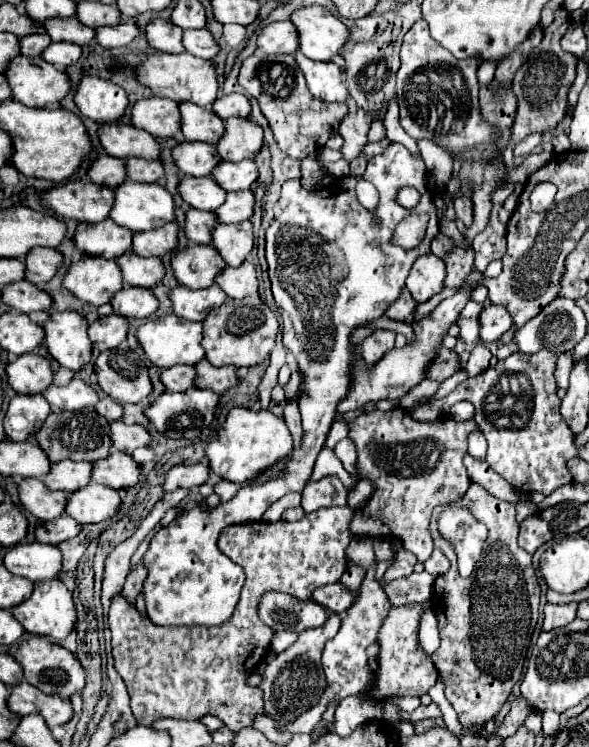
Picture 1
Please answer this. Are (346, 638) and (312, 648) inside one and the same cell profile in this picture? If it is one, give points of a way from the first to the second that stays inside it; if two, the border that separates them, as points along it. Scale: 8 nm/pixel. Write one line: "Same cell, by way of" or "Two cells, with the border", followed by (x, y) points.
Two cells, with the border (315, 703), (324, 693), (324, 688), (326, 687), (326, 677), (321, 663), (324, 646), (338, 633), (342, 625), (341, 615)

